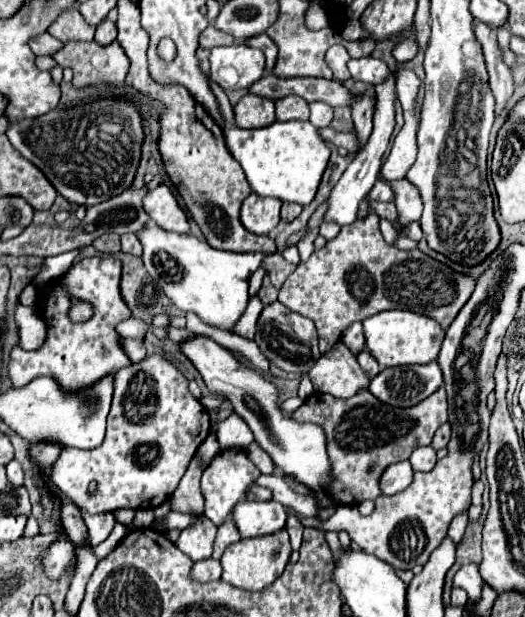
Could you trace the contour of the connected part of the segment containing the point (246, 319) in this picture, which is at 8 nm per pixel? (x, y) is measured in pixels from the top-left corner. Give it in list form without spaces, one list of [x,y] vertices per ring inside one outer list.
[[[253,295],[251,301],[249,301],[249,307],[245,311],[245,315],[239,319],[239,323],[235,325],[233,333],[241,335],[241,337],[247,337],[247,339],[253,339],[253,335],[255,335],[255,323],[257,323],[257,317],[259,317],[261,309],[263,309],[263,303],[261,303],[259,295]]]

